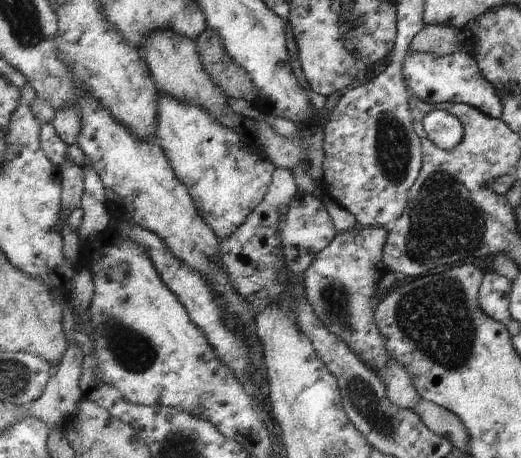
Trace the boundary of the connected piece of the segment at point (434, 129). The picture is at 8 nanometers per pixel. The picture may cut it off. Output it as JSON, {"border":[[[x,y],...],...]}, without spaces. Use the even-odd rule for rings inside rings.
{"border":[[[444,109],[431,111],[422,119],[422,126],[430,141],[444,149],[454,149],[464,135],[464,129],[458,117]]]}

